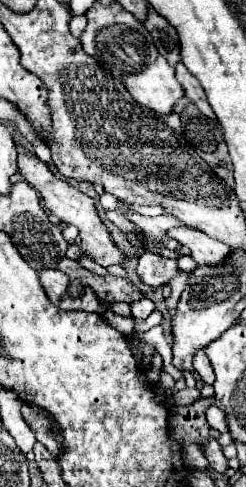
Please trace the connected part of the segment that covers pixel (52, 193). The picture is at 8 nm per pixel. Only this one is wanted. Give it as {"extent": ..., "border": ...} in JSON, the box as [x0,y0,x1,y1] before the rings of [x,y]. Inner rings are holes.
{"extent":[17,145,129,267],"border":[[[17,145],[17,151],[19,151],[19,159],[17,159],[17,165],[19,165],[19,171],[21,175],[25,177],[25,181],[37,189],[37,193],[41,195],[45,207],[55,215],[59,217],[59,221],[63,221],[65,225],[75,225],[79,229],[79,235],[75,239],[75,243],[79,247],[83,247],[83,251],[99,265],[103,267],[109,267],[109,265],[115,265],[115,263],[125,263],[129,259],[129,255],[125,255],[117,245],[115,241],[111,239],[111,233],[105,229],[97,209],[95,209],[95,203],[91,197],[87,197],[85,193],[81,193],[77,187],[69,185],[67,181],[63,179],[57,179],[49,169],[47,165],[37,159],[33,153],[29,153],[27,149],[23,149],[21,145]]]}

